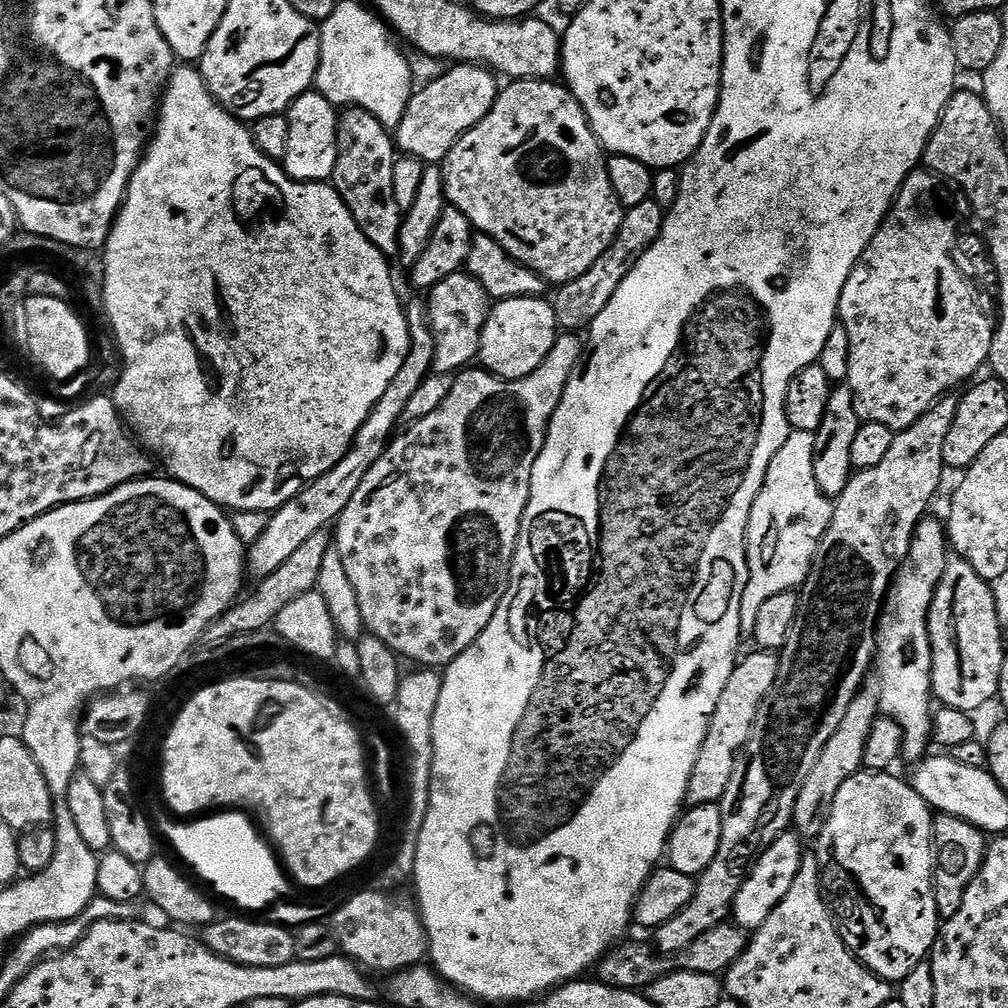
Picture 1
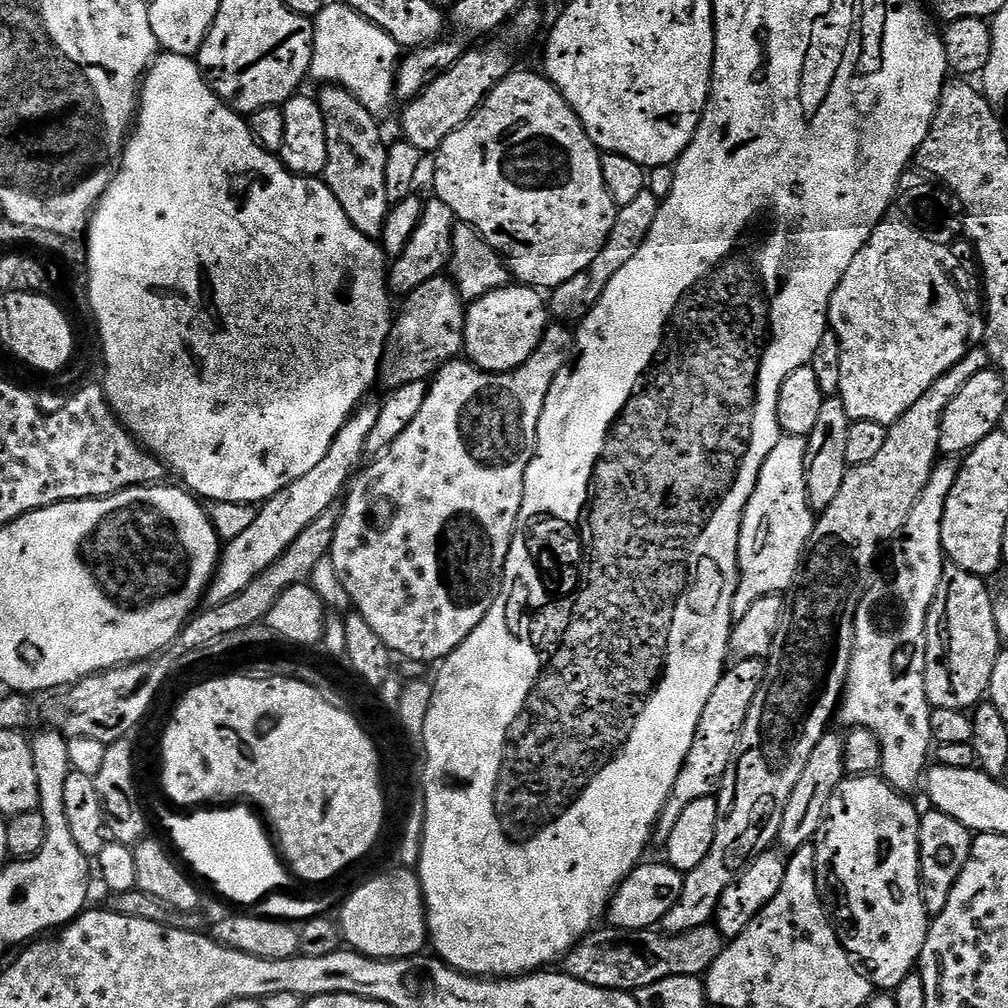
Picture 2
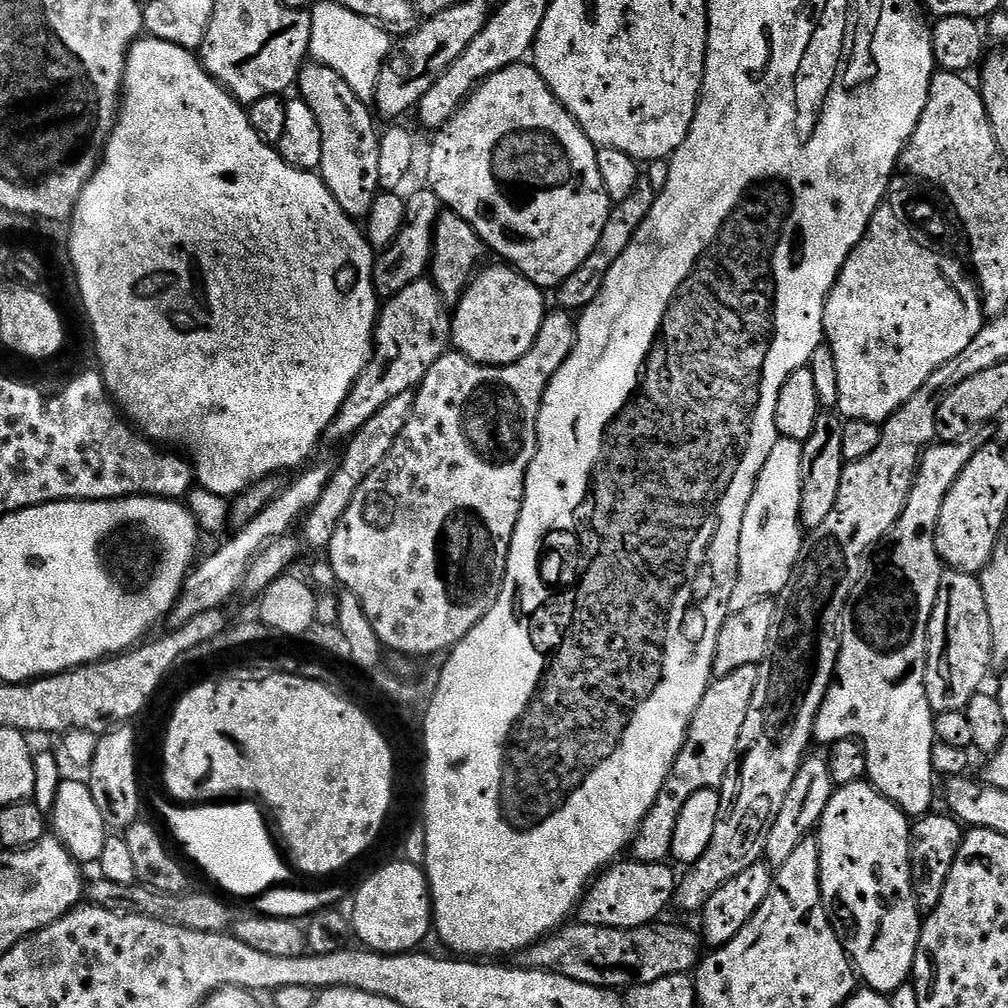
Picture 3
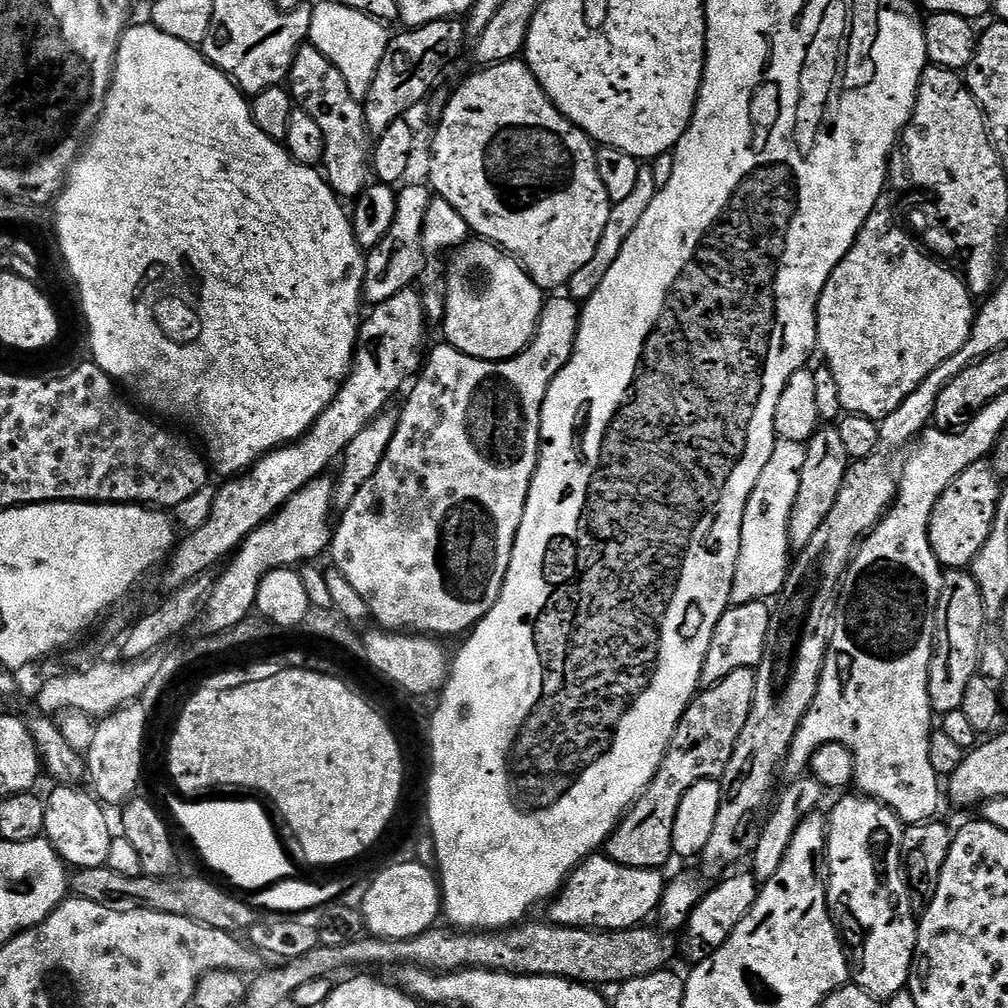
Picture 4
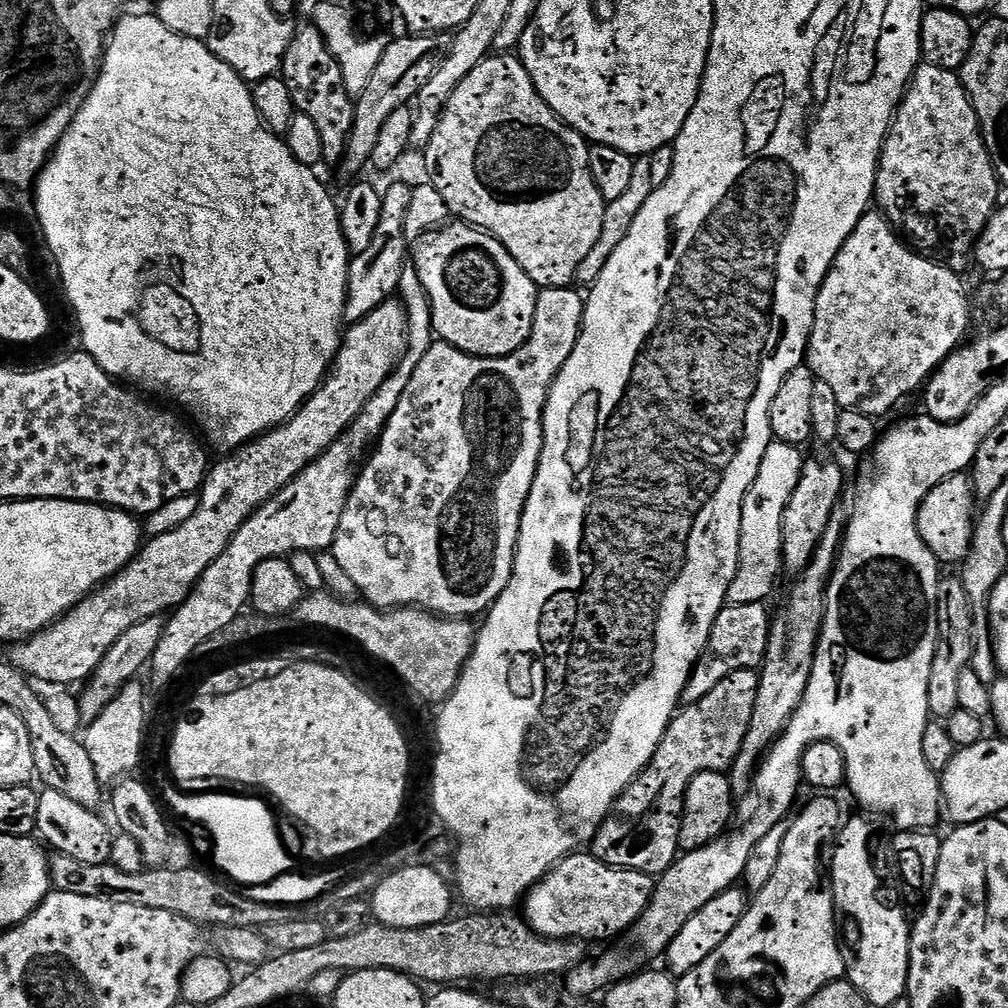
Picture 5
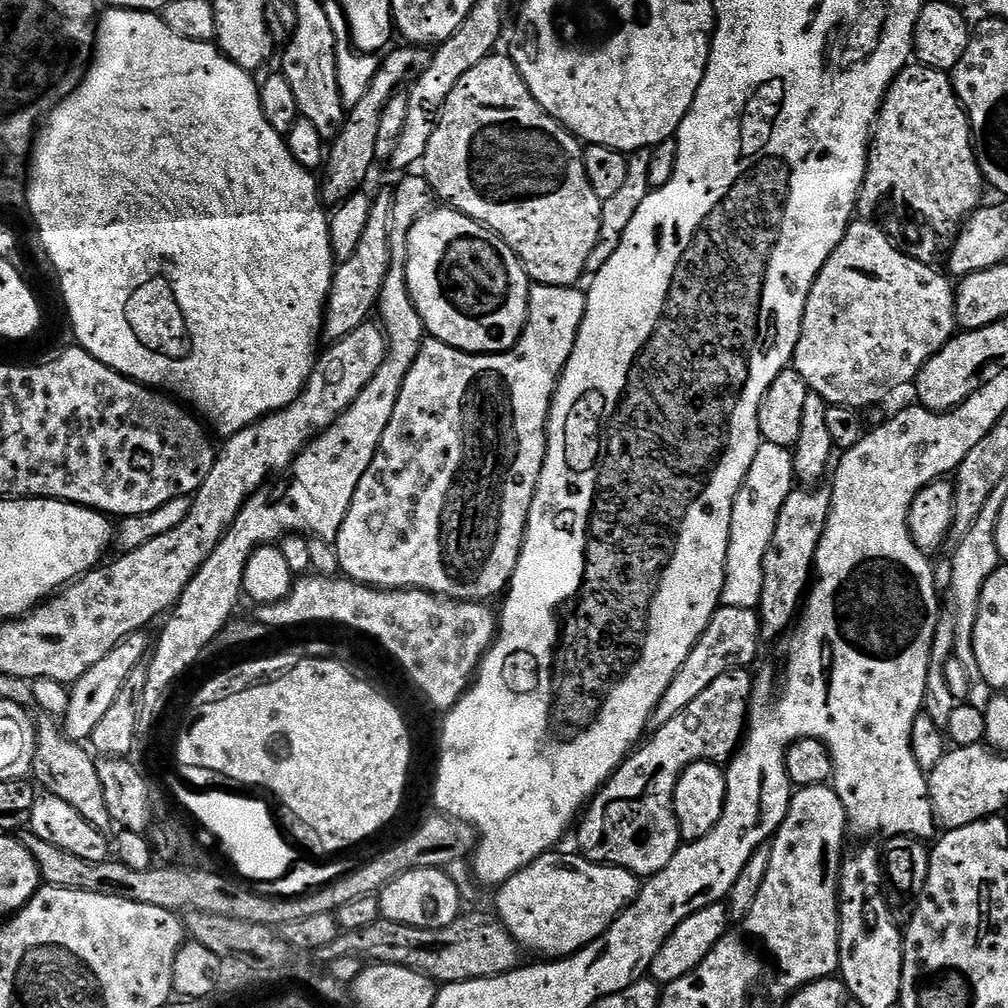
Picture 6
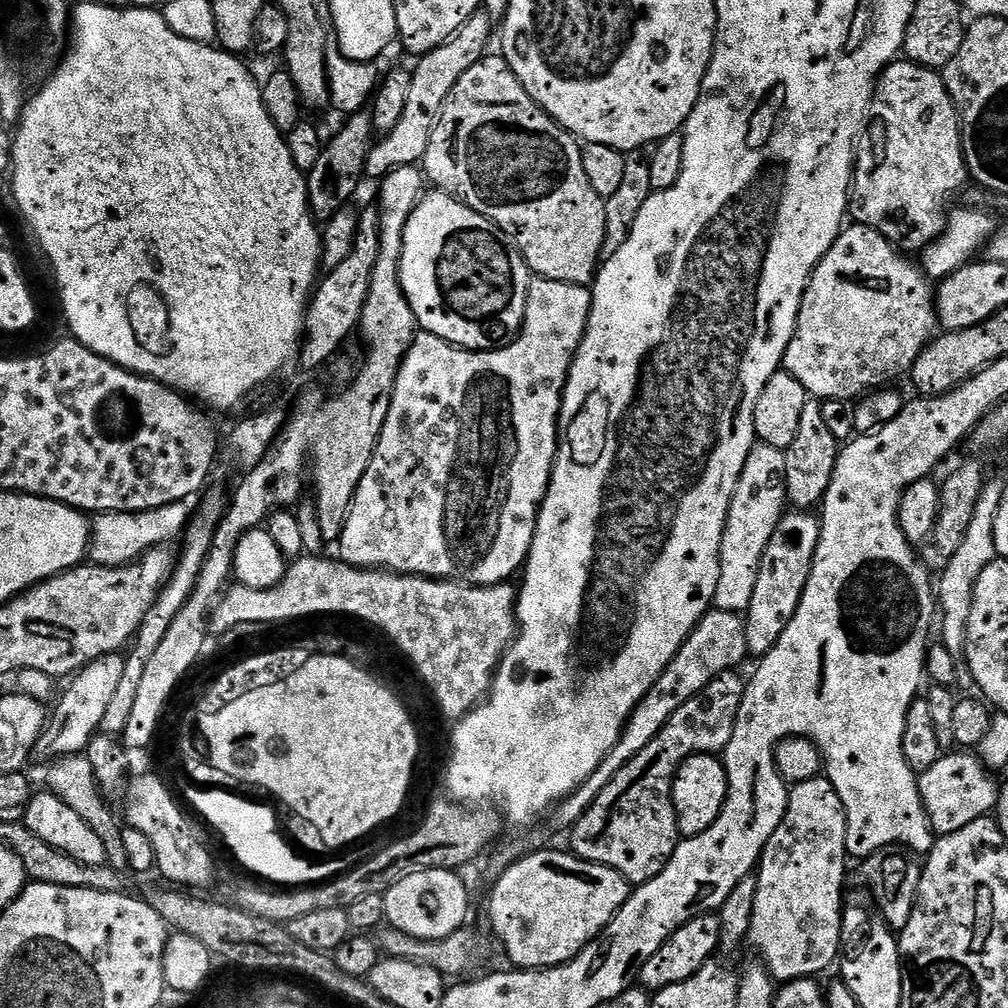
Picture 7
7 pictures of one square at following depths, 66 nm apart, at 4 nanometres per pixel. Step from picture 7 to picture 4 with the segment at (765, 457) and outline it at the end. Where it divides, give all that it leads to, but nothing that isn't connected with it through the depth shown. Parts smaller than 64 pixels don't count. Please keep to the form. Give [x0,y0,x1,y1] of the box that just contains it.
[732,439,806,605]

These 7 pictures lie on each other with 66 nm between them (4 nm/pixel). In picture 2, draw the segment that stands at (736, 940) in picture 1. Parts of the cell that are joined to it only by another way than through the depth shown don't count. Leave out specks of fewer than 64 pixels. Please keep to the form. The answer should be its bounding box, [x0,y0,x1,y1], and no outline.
[563,926,726,994]

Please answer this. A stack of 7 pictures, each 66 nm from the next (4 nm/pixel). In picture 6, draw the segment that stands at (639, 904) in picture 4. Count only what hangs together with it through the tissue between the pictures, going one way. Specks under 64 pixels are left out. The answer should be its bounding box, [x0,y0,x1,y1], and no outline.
[495,850,641,958]

